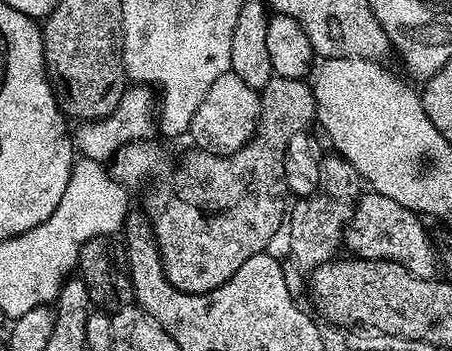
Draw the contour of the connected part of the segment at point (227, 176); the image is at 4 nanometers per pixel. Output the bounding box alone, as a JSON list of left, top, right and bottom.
[144,75,318,293]

